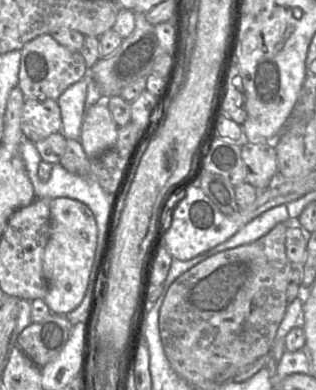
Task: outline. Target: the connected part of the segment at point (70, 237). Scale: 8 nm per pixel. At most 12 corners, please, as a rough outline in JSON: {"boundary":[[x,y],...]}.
{"boundary":[[50,200],[44,301],[67,314],[83,301],[97,247],[84,203]]}

